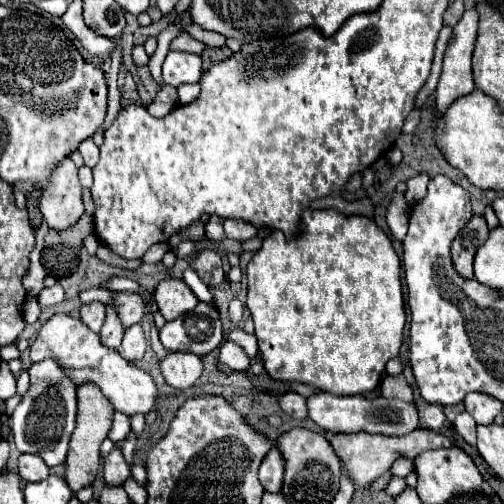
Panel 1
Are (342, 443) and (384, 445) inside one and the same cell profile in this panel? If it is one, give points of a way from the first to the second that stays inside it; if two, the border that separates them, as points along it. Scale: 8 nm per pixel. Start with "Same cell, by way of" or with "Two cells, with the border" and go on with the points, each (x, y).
Same cell, by way of (363, 447)

